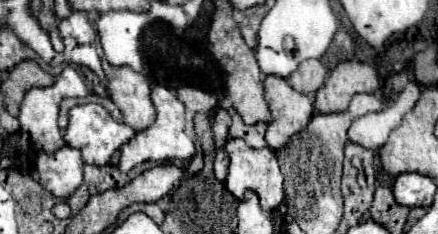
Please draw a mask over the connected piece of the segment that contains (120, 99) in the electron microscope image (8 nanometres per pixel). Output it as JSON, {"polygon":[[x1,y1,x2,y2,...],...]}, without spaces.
{"polygon":[[96,38,96,46,100,52,104,74,108,78,108,86,106,86,108,94,112,102,118,106,118,110,122,112,124,124,134,128,136,132,146,130,156,120,156,110,150,100,150,80,144,74,138,74,126,66,116,68,108,64,102,56,98,38]]}

